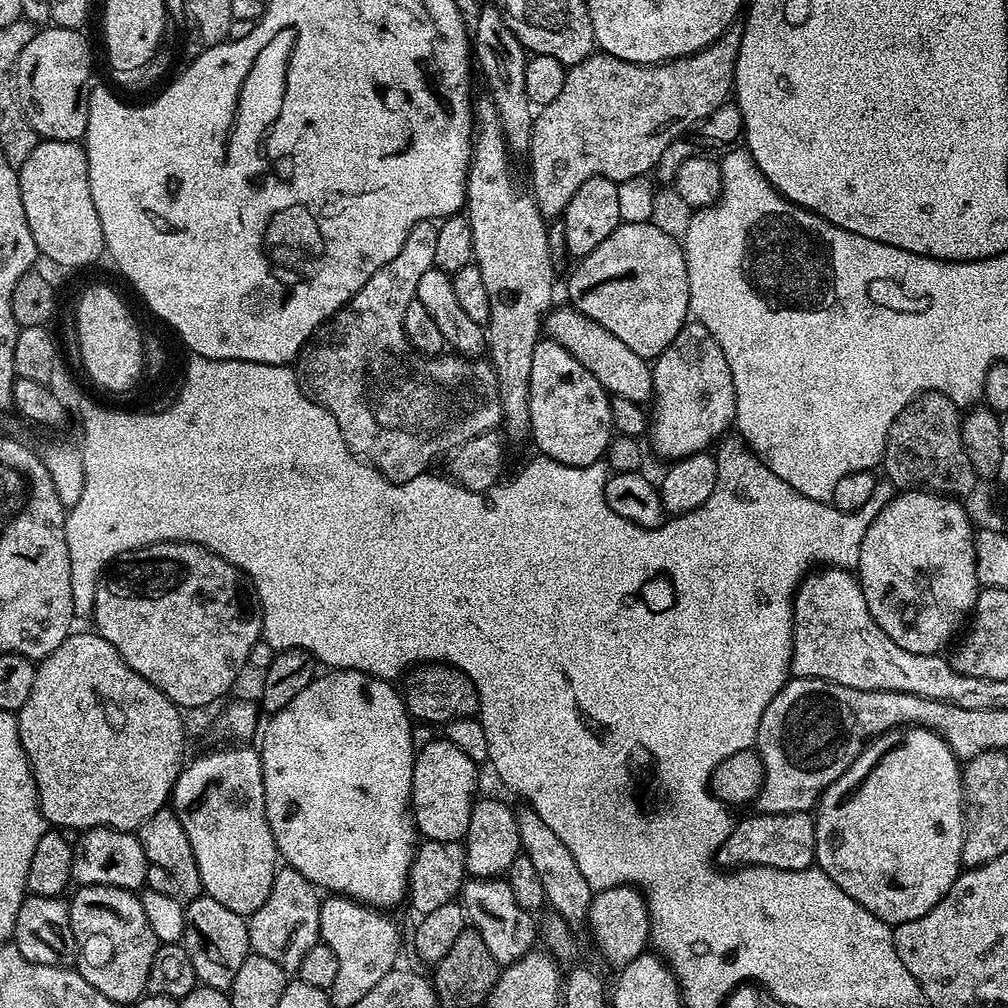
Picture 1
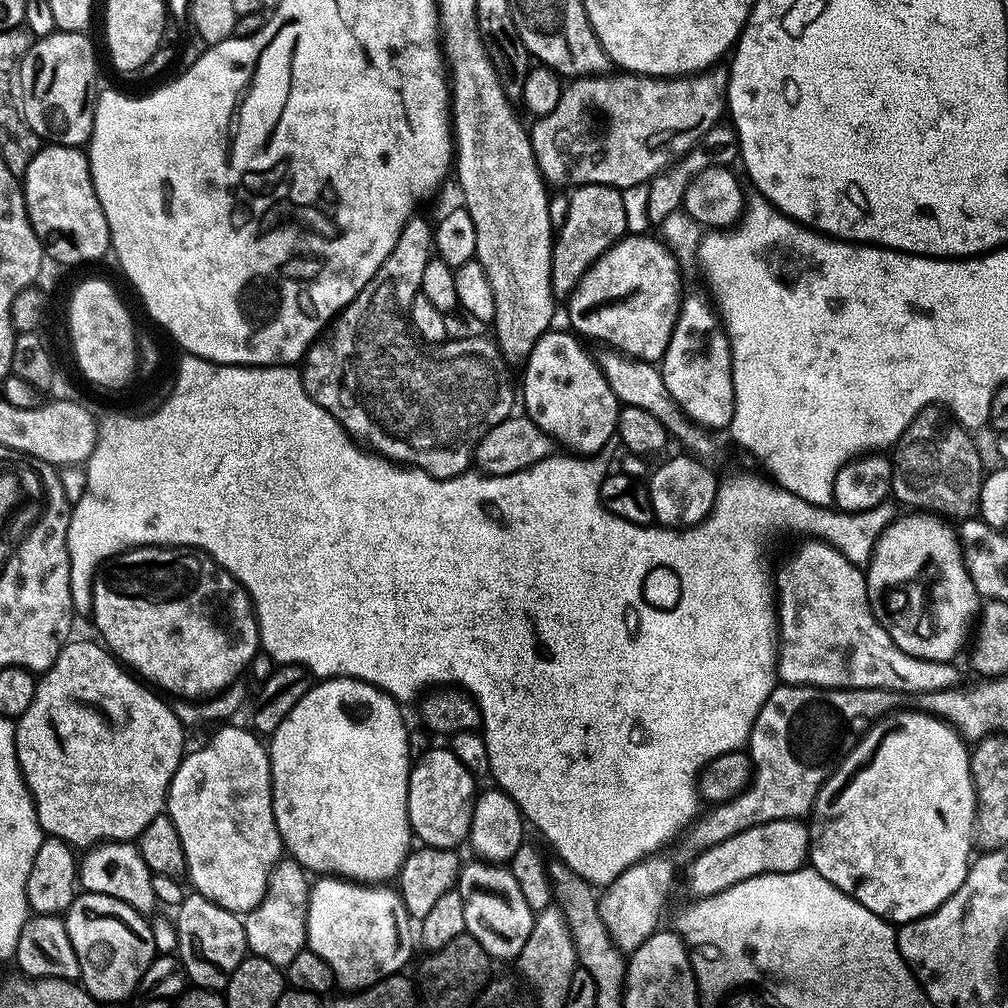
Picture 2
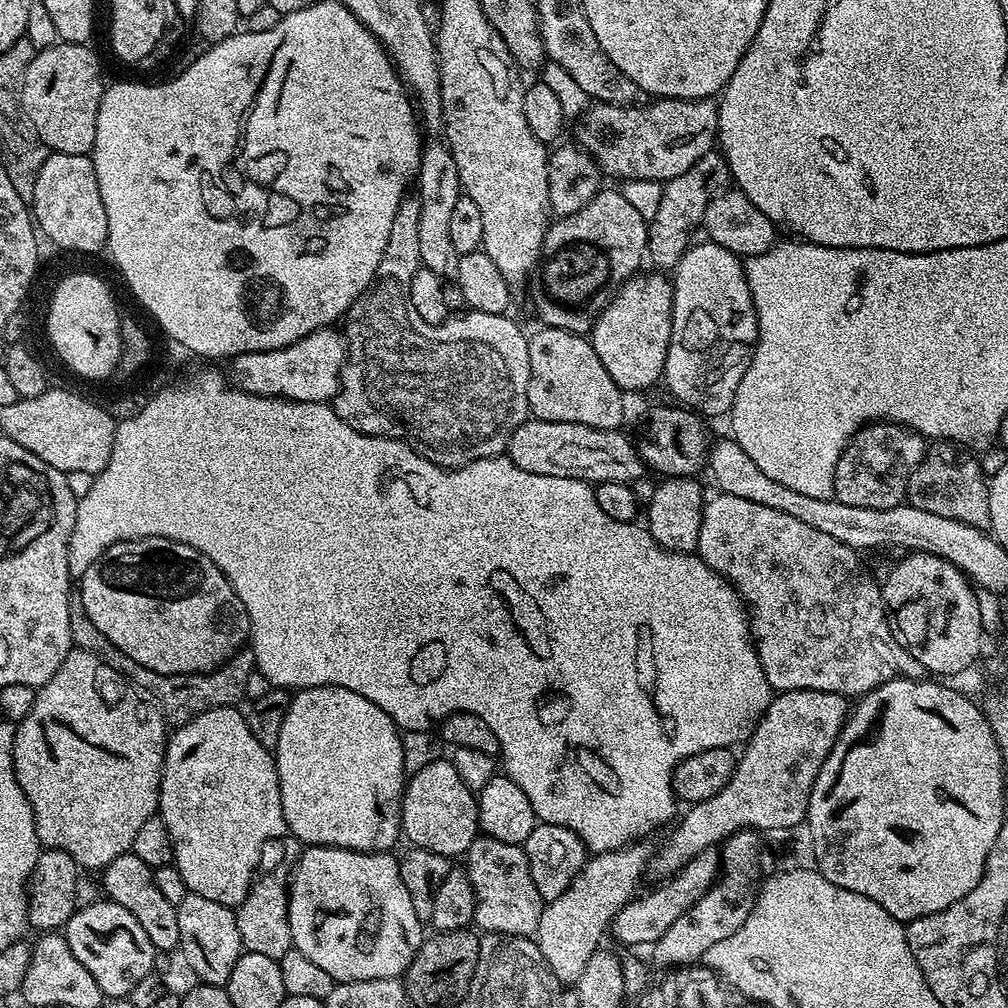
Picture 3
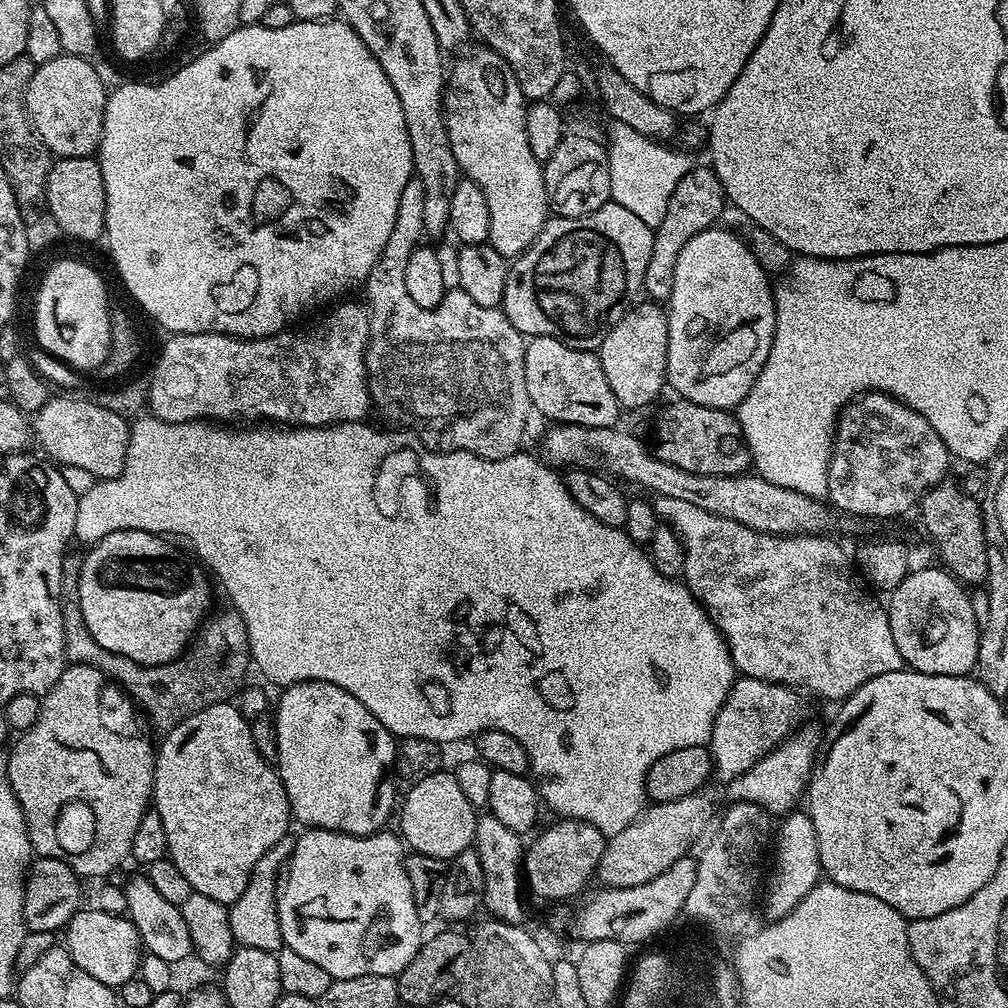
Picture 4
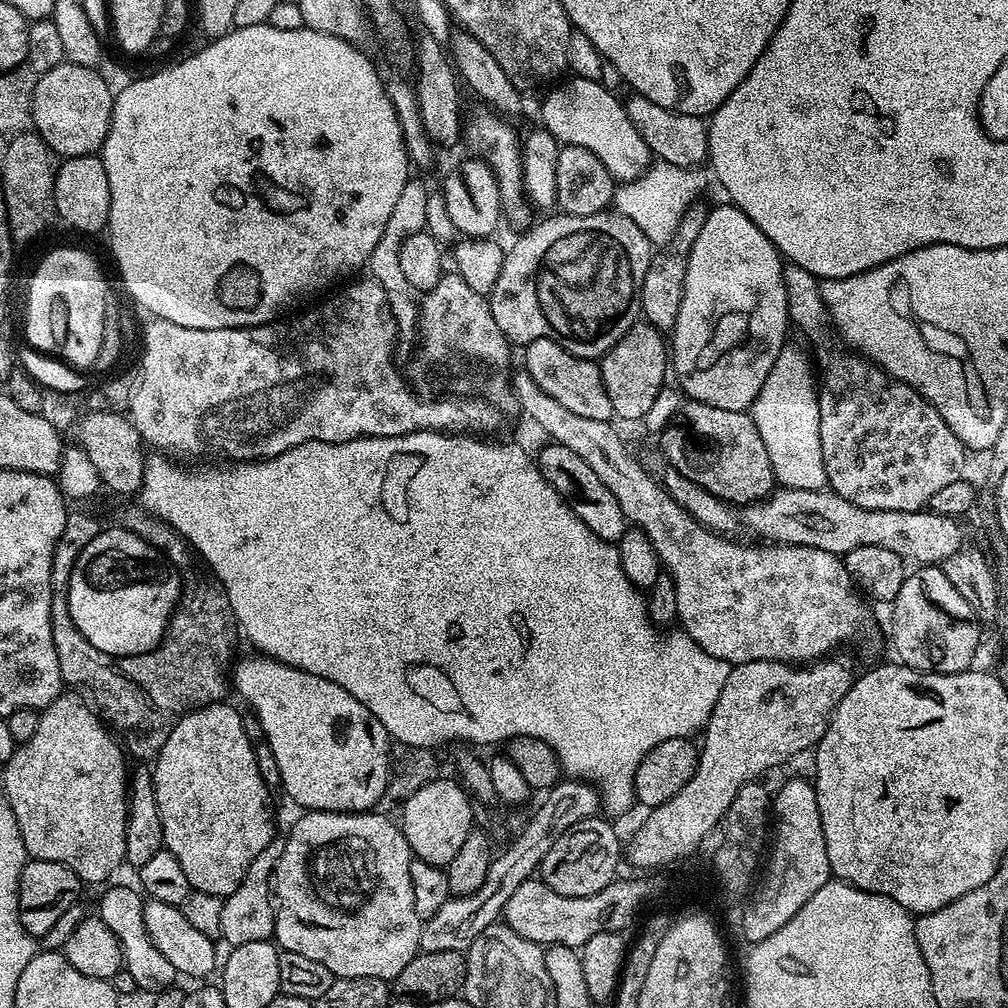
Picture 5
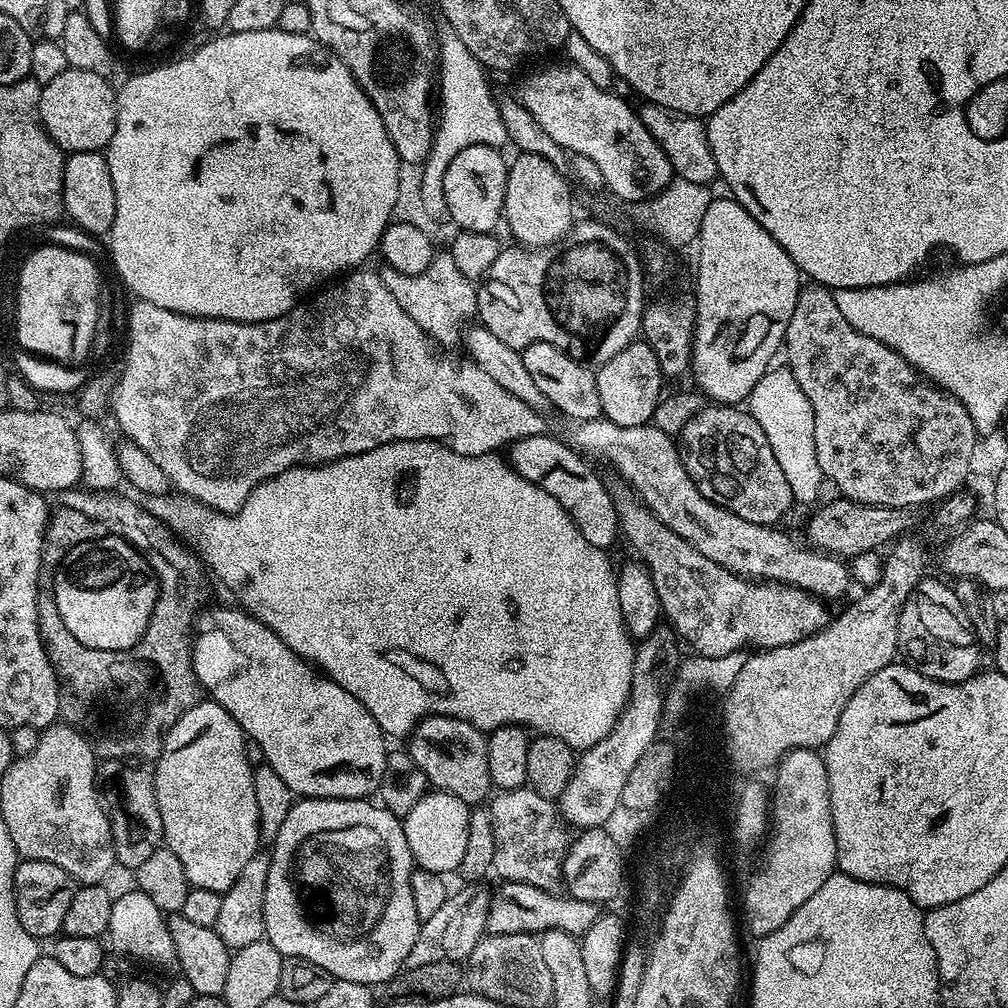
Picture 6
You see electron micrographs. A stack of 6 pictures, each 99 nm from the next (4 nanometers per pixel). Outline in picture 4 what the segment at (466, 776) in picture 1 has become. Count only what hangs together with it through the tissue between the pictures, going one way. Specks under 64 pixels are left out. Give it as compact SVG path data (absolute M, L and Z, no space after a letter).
M441 770L430 774L428 778L411 785L407 792L408 797L405 800L403 797L398 808L398 832L411 851L450 862L455 856L462 854L462 850L473 847L478 812L470 802L466 802L466 794L462 794L451 771Z

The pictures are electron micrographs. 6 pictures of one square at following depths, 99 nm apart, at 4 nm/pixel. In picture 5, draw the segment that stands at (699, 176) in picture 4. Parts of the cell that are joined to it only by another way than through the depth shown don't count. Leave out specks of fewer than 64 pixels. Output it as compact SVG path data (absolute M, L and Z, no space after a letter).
M700 202L691 204L686 214L682 214L682 222L678 222L678 230L674 230L674 238L670 238L670 242L653 255L650 266L646 270L640 295L640 311L643 319L656 328L671 330L676 325L678 306L682 306L682 294L686 286L688 255L694 246L694 238L698 238L702 226L706 226L709 211L709 205L706 206Z

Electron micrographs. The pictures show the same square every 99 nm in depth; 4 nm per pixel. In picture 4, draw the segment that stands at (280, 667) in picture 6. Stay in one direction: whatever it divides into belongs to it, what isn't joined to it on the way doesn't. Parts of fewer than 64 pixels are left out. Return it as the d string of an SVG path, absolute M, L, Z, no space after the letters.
M307 680L301 684L289 684L281 692L284 693L281 694L280 701L277 704L275 701L274 704L274 719L278 742L276 764L278 765L280 780L284 783L288 804L292 807L293 817L297 821L301 820L304 826L308 828L325 828L326 830L334 830L335 832L344 832L348 836L372 836L374 833L381 831L387 825L384 823L391 816L393 819L394 809L398 804L398 796L396 800L397 785L394 783L394 776L390 771L396 763L397 751L397 741L394 739L392 733L386 730L386 726L382 722L378 722L378 718L374 718L374 714L370 714L370 710L366 710L366 706L362 706L362 702L358 702L358 698L354 698L354 694L350 694L330 682Z

